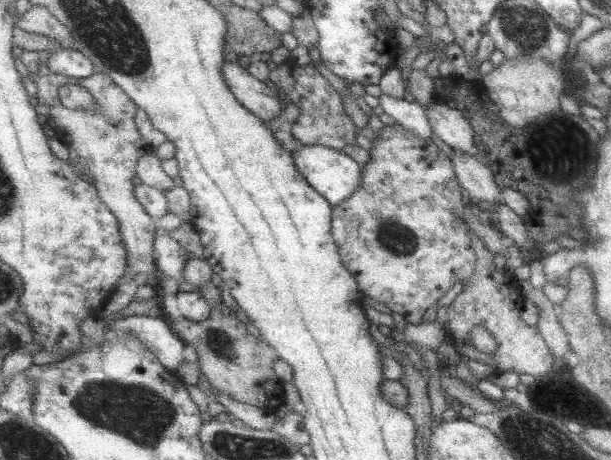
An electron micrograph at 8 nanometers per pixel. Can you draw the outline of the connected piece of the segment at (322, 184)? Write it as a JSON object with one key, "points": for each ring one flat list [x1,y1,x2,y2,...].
{"points":[[304,145,293,153,298,170,308,179,310,186,328,199,335,207,350,198,361,183,364,166,341,150,330,146]]}

